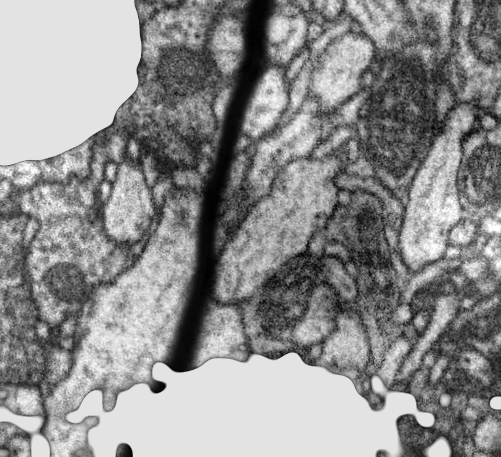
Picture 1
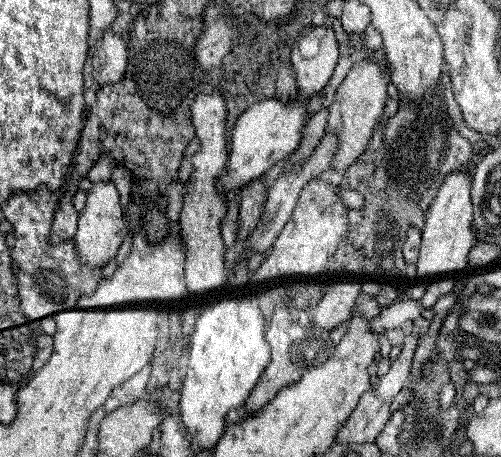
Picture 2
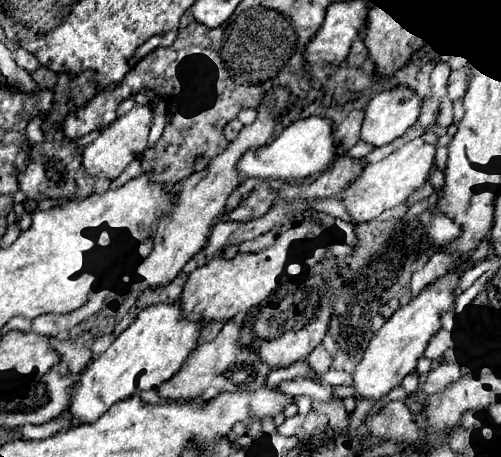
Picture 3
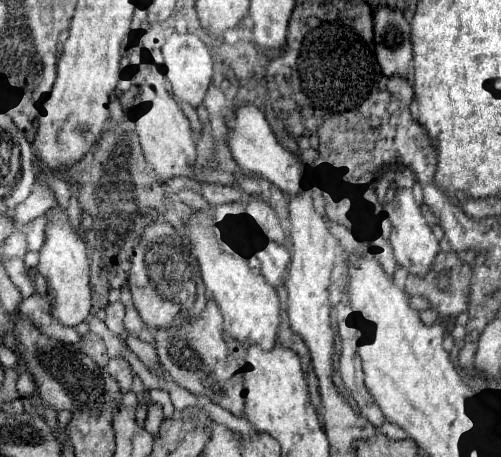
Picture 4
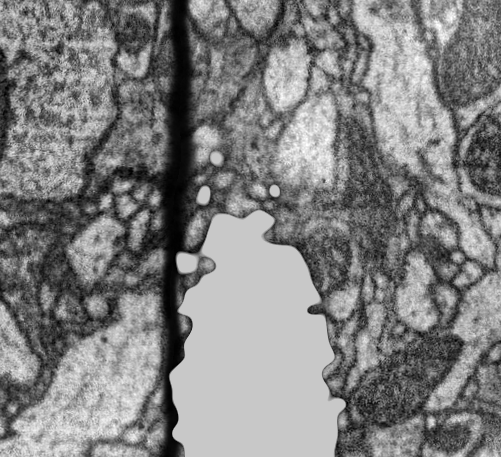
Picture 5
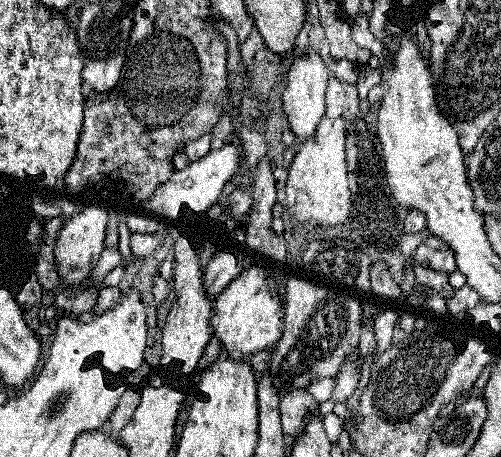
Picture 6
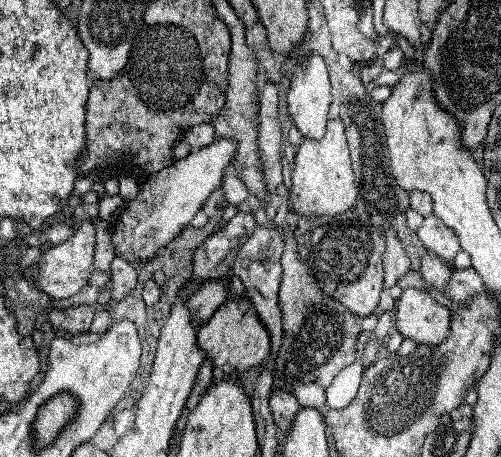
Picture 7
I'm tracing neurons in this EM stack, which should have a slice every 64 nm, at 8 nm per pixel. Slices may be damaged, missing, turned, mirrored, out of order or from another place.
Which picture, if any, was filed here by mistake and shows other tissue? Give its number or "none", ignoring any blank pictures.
none

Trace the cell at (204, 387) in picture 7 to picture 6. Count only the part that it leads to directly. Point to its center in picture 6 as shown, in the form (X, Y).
(212, 353)

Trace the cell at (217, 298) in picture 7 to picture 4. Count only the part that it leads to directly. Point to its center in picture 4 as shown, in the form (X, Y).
(273, 257)

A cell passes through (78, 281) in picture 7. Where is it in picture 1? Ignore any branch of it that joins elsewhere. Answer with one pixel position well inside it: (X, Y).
(130, 211)

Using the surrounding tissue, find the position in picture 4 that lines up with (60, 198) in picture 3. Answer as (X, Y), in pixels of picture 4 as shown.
(429, 299)

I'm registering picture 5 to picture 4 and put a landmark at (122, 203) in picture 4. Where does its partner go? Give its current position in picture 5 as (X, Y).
(362, 201)

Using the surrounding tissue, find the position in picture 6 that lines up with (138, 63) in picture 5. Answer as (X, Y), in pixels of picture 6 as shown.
(106, 74)

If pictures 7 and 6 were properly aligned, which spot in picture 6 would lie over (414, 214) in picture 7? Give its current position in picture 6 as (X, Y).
(406, 234)

